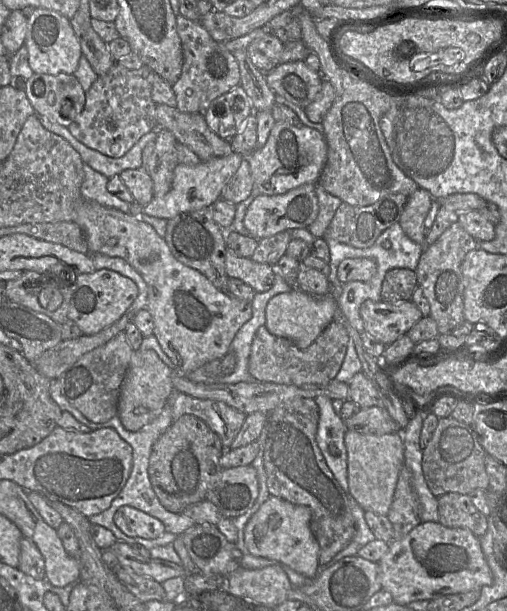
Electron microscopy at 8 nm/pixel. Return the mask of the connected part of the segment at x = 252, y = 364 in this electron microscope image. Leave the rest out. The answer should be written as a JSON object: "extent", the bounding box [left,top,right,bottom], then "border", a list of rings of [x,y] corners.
{"extent":[248,321,349,385],"border":[[[332,321],[306,349],[299,349],[288,339],[271,334],[261,326],[252,342],[248,370],[259,382],[285,385],[325,385],[331,382],[342,366],[347,351],[349,335],[344,325]]]}

